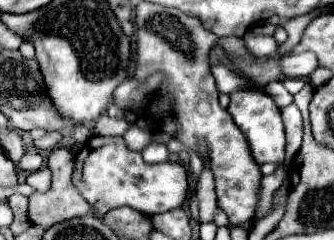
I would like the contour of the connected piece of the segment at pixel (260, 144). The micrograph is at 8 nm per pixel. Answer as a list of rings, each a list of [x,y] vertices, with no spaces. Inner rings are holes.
[[[250,88],[242,92],[232,92],[230,94],[230,106],[228,106],[230,116],[238,124],[238,128],[244,132],[246,142],[250,146],[252,158],[258,164],[264,162],[284,162],[284,126],[280,118],[280,108],[274,104],[274,100],[266,94],[264,88]]]

